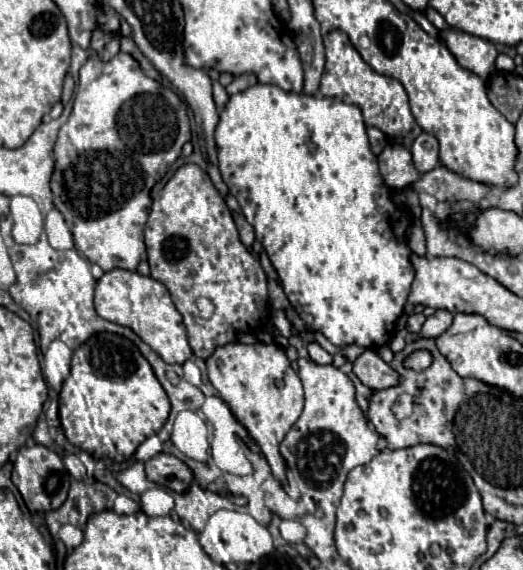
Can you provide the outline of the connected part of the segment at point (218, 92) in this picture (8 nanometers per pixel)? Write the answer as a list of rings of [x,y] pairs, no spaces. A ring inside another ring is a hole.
[[[213,82],[213,100],[215,100],[215,104],[217,104],[217,110],[219,110],[219,112],[225,108],[227,98],[229,98],[229,96],[227,96],[225,88],[223,88],[219,82]]]

